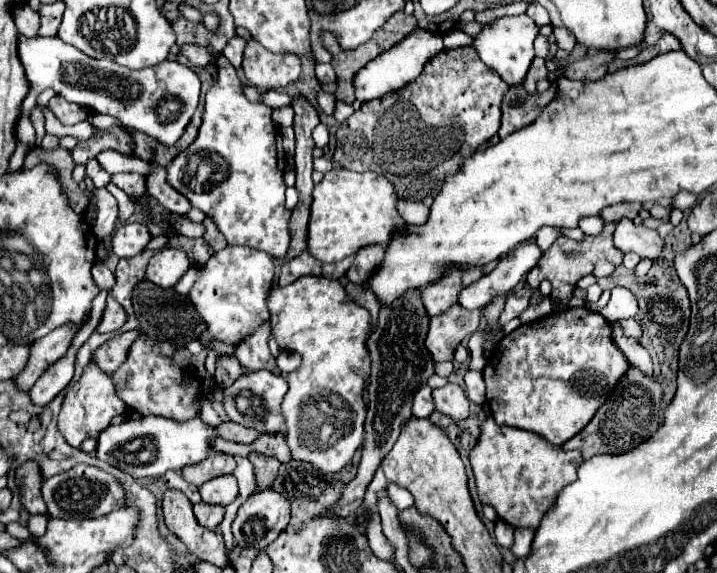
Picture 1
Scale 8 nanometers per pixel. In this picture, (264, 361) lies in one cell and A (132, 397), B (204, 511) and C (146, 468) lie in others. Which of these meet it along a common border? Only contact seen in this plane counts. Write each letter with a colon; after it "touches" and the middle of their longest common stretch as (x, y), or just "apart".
A: apart
B: apart
C: apart

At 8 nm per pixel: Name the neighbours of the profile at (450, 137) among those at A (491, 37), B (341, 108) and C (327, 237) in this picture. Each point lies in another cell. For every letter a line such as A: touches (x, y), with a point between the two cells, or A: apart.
A: touches (489, 66)
B: touches (347, 118)
C: touches (385, 179)

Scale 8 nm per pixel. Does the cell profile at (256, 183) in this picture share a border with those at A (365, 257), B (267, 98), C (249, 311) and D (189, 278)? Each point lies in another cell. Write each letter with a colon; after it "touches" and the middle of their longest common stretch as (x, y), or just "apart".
A: apart
B: touches (266, 105)
C: touches (251, 247)
D: apart

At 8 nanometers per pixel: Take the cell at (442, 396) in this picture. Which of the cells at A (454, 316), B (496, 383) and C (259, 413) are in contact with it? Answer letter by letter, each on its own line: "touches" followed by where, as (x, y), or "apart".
A: apart
B: apart
C: apart

